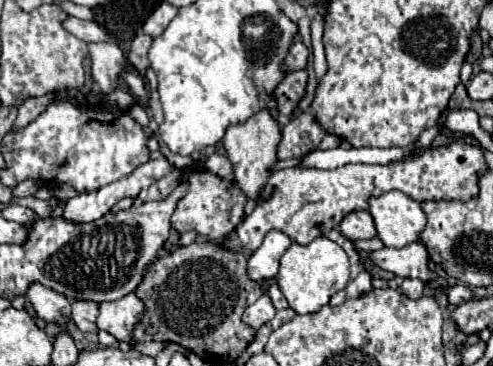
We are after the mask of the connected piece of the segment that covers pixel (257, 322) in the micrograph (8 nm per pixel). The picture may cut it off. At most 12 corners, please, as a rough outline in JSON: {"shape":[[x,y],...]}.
{"shape":[[262,294],[244,310],[242,320],[258,330],[274,318],[270,296]]}

